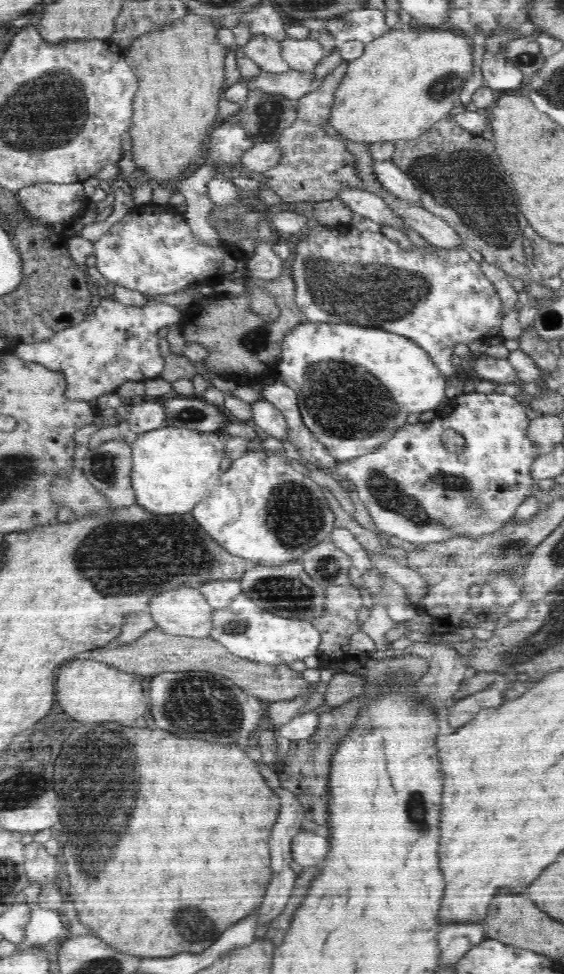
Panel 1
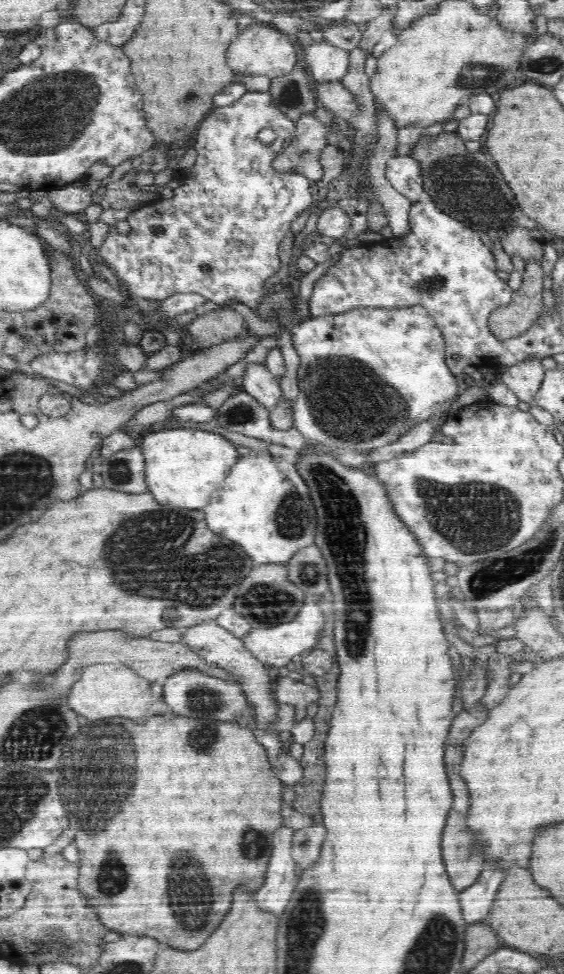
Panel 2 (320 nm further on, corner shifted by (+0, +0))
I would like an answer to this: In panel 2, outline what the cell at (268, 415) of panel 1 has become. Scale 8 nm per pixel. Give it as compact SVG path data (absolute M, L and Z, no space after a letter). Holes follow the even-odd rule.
M252 363L242 374L243 390L268 410L274 408L283 396L278 379L272 375L268 367L260 363Z

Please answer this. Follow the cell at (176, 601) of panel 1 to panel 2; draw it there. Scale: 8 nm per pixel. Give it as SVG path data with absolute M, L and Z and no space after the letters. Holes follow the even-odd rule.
M216 620L194 624L190 628L183 629L182 643L187 645L194 653L210 663L218 665L226 673L230 673L241 686L248 703L254 705L255 722L257 732L268 732L272 728L272 722L279 712L279 703L275 700L274 685L276 673L267 669L265 665L257 660L244 645L242 639L236 638L234 634L222 628Z

